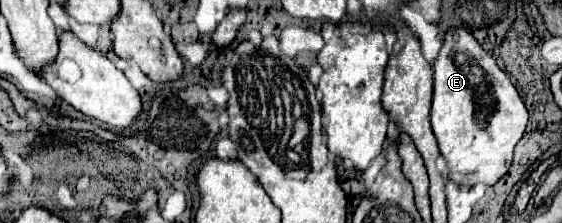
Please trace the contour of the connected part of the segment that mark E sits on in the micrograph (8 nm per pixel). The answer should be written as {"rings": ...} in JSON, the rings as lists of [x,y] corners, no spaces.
{"rings":[[[449,29],[443,47],[433,63],[435,91],[431,107],[431,127],[439,151],[447,161],[449,179],[459,185],[497,183],[511,165],[513,147],[523,137],[527,109],[491,55],[465,29]]]}

